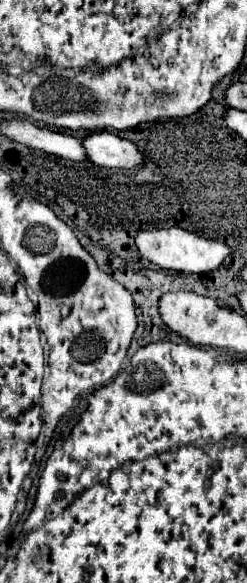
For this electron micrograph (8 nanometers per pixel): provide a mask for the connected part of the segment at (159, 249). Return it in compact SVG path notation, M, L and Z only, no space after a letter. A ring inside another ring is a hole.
M157 228L157 230L139 230L135 236L135 244L143 258L151 264L161 266L163 270L177 270L177 272L211 272L227 258L231 252L227 244L217 240L207 240L197 236L195 232L187 232L183 228Z

